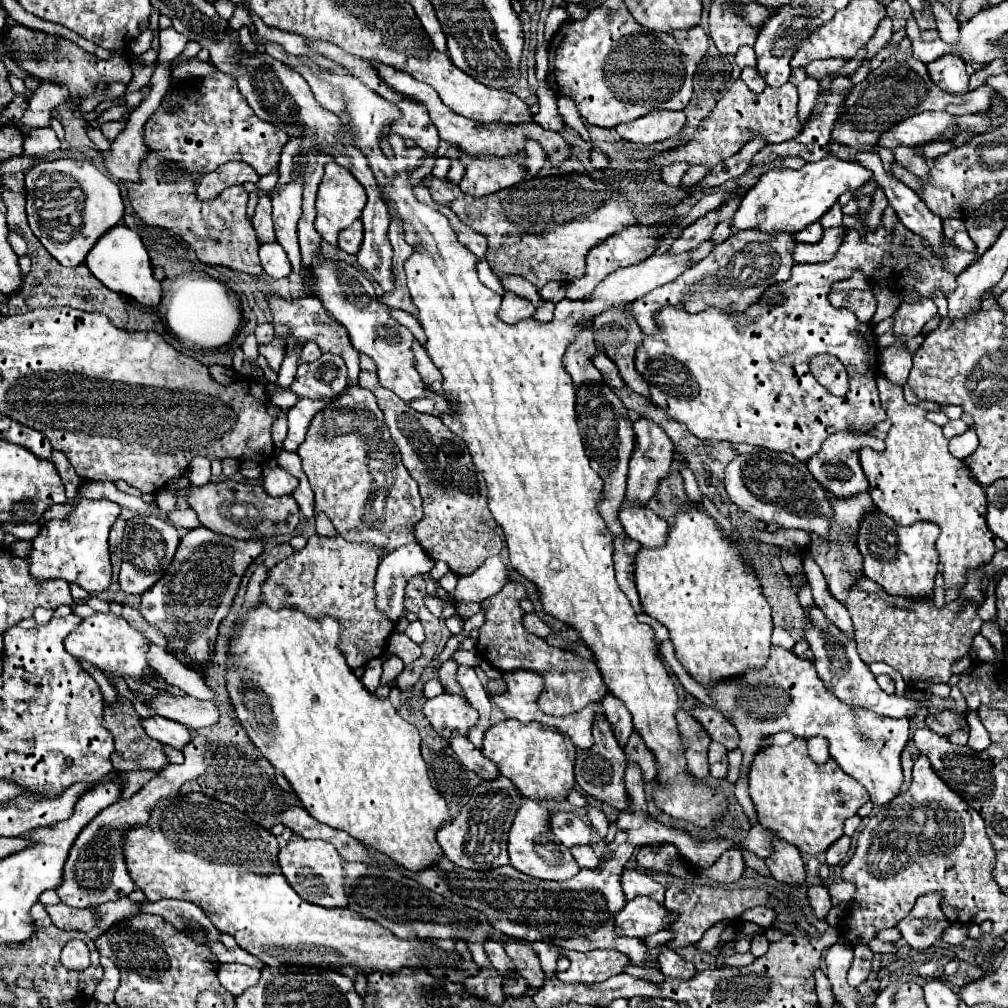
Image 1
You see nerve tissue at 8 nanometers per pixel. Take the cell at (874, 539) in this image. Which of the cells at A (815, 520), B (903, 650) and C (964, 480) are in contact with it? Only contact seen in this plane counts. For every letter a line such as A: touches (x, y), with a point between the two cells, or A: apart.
A: apart
B: touches (891, 594)
C: touches (913, 524)

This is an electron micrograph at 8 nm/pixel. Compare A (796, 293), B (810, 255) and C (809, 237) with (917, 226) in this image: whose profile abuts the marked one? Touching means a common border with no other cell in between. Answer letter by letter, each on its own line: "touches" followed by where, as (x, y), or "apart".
A: touches (925, 241)
B: apart
C: apart

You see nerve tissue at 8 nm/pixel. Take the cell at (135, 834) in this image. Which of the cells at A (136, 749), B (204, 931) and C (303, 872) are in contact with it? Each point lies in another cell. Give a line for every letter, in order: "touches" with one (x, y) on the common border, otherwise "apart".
A: apart
B: touches (193, 903)
C: touches (297, 893)

